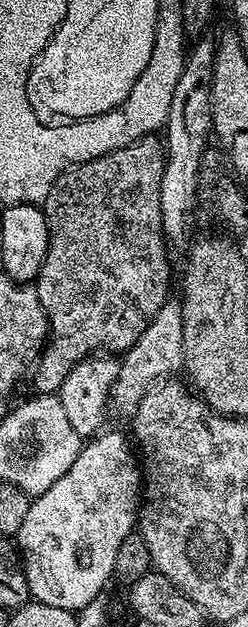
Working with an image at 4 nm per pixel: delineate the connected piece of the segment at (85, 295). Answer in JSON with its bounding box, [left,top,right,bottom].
[30,136,172,394]

